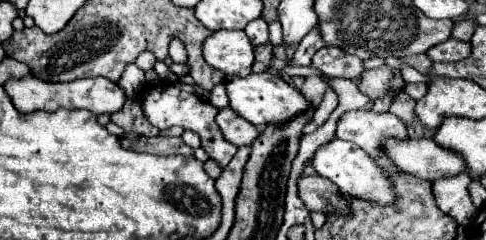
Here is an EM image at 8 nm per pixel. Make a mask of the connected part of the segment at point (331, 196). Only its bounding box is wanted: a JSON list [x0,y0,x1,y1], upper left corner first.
[299,176,349,214]

